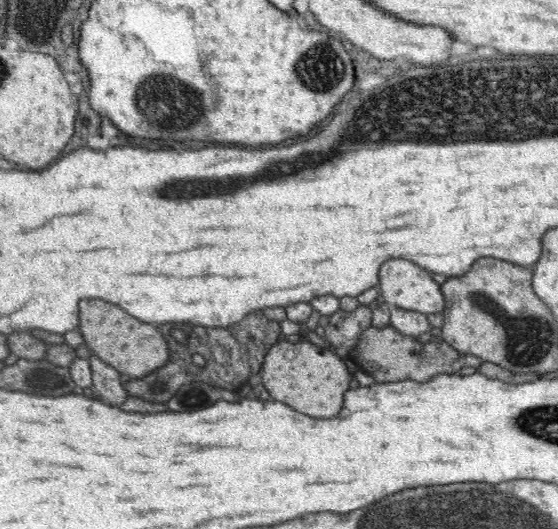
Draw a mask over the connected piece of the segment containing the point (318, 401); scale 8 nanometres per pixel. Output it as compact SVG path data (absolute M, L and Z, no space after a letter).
M312 343L274 345L264 363L264 387L270 391L272 399L300 413L314 413L314 417L330 417L330 413L342 411L344 393L352 385L352 379L354 375L336 351L318 349Z

